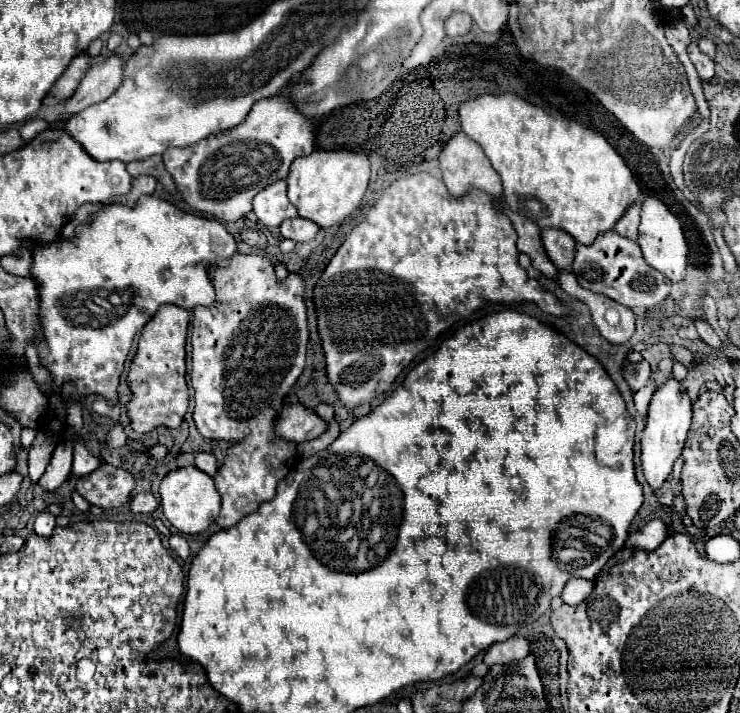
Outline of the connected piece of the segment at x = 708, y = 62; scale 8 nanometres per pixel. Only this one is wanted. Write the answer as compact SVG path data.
M691 42L689 48L687 48L687 52L689 52L689 58L691 58L693 66L699 72L699 78L701 80L711 80L713 74L715 74L715 62L697 48L697 42Z

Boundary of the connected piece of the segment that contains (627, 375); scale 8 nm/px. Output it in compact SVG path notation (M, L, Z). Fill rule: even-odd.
M641 360L637 364L627 362L627 366L623 368L623 378L631 386L631 390L643 388L647 384L647 380L649 380L649 374L651 374L651 366L649 366L647 360Z

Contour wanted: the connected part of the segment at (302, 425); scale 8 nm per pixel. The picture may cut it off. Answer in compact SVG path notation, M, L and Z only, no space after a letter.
M303 404L285 408L275 428L277 436L287 438L297 444L319 438L325 430L327 430L327 422L321 416L317 416L315 410L309 410Z

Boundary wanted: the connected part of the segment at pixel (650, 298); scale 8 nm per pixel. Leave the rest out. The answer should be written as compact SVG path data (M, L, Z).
M615 230L597 236L591 246L575 246L573 274L577 276L579 286L595 294L603 294L619 304L629 304L629 308L653 308L655 304L663 302L671 292L671 280L647 266L641 256L639 244L619 236Z

